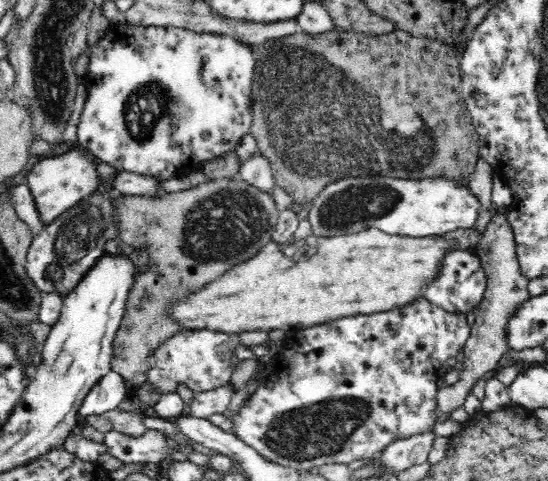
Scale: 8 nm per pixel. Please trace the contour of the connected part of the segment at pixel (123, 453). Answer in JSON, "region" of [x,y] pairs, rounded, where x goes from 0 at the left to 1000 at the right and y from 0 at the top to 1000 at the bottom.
{"region":[[[268,892],[266,900],[255,909],[234,909],[214,896],[197,896],[197,900],[192,900],[188,921],[192,921],[195,929],[193,944],[212,950],[226,965],[296,963],[296,958],[314,954],[314,942],[318,942],[318,933],[310,929],[307,913],[303,913],[288,892]]]}

